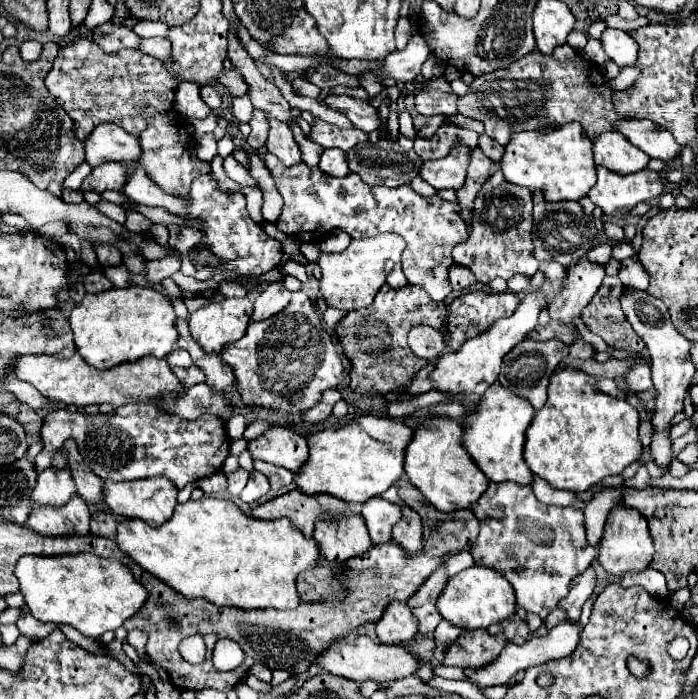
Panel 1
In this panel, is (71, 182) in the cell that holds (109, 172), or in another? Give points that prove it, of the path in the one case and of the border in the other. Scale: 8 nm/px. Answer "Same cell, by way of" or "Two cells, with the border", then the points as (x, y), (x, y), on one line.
Two cells, with the border (81, 190), (82, 181), (84, 181), (84, 179), (86, 179), (86, 177), (88, 177), (90, 173), (92, 173), (93, 168)

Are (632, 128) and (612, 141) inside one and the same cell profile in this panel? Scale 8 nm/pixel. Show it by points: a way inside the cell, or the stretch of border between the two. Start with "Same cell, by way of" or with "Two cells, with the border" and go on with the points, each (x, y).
Two cells, with the border (615, 130), (631, 140), (636, 147), (643, 149), (644, 153), (647, 153), (651, 158)

